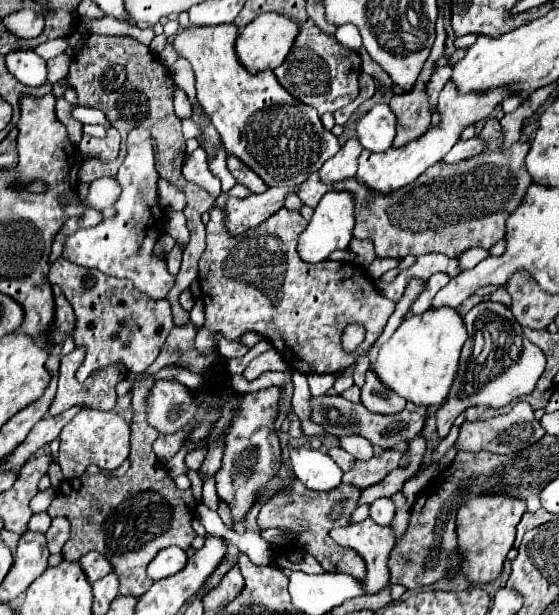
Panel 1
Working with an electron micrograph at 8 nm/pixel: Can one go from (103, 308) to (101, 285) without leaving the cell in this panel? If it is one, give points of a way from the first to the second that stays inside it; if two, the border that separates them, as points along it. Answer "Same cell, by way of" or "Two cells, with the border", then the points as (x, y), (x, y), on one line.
Same cell, by way of (105, 297)

